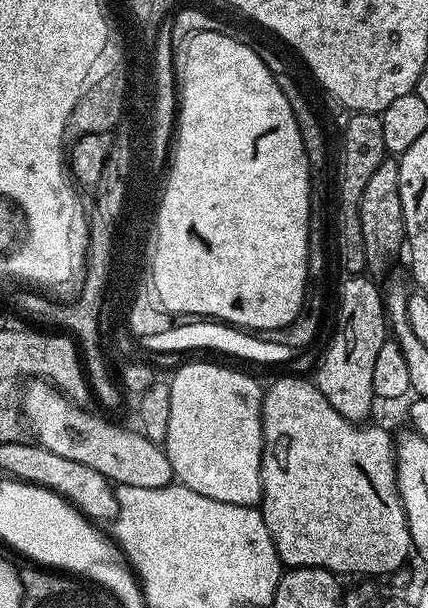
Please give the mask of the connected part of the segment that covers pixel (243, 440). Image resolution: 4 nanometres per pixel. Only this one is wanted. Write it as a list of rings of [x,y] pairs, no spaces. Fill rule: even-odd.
[[[193,361],[171,377],[169,390],[171,415],[163,448],[174,478],[207,499],[256,506],[261,499],[263,385],[237,369]]]

